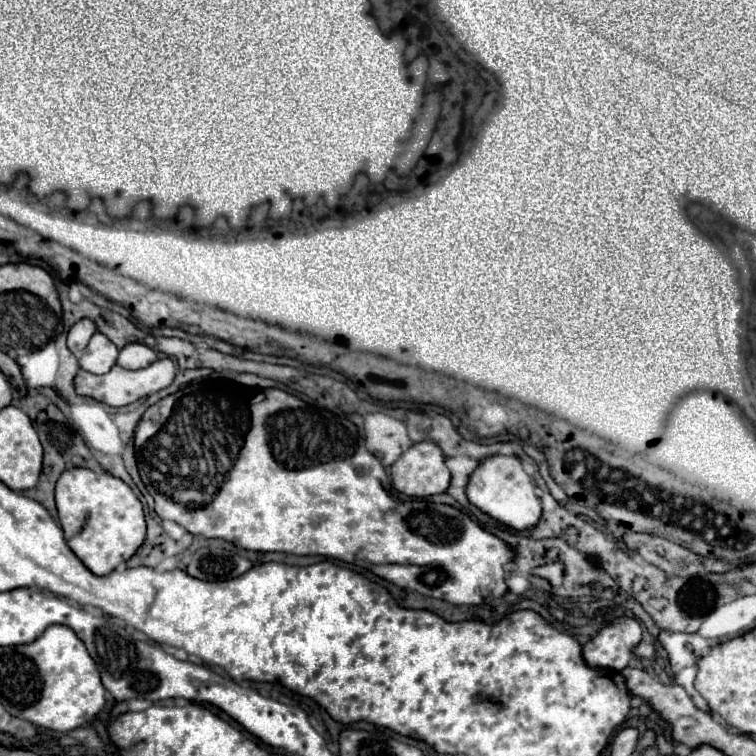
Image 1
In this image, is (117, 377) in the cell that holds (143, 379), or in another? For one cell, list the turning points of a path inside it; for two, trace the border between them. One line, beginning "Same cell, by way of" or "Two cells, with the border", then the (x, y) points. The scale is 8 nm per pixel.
Same cell, by way of (130, 384)

